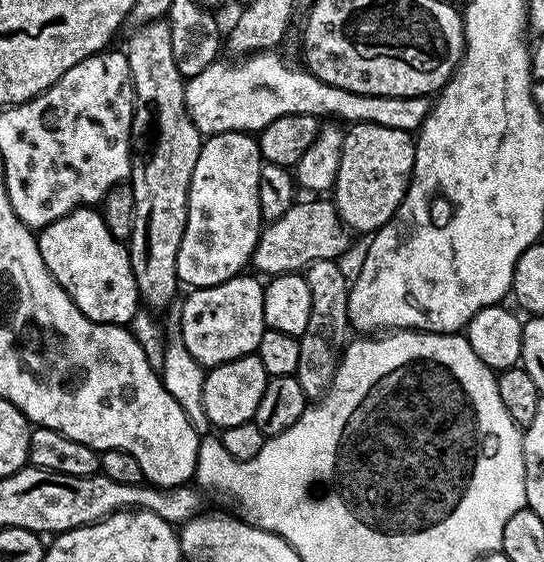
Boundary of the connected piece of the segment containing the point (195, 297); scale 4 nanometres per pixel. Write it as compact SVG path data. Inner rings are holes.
M243 273L231 277L225 283L214 285L211 288L190 290L187 299L180 304L182 311L182 342L188 348L190 355L205 369L231 362L235 358L252 356L259 348L261 335L264 334L264 284L249 274Z

